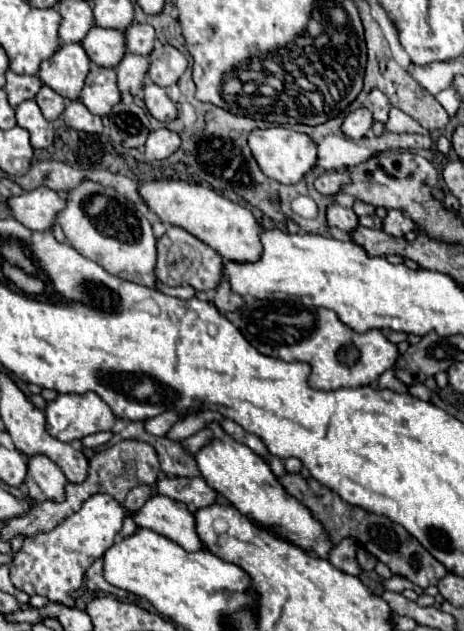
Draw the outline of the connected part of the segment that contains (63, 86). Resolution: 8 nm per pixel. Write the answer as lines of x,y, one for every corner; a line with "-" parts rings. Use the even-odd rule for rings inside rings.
60,43
58,51
42,61
38,77
64,99
78,99
88,69
90,59
80,43

